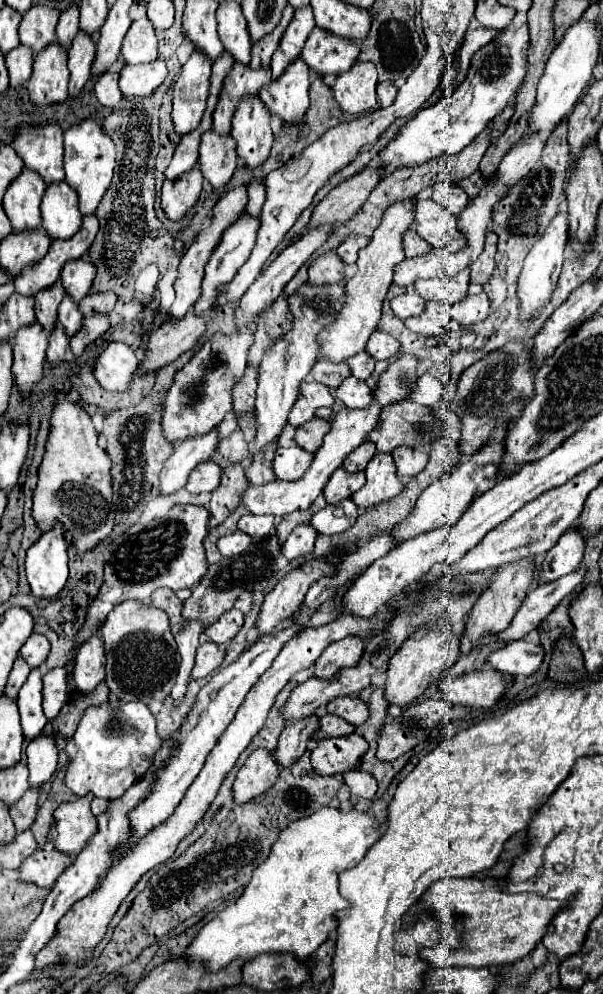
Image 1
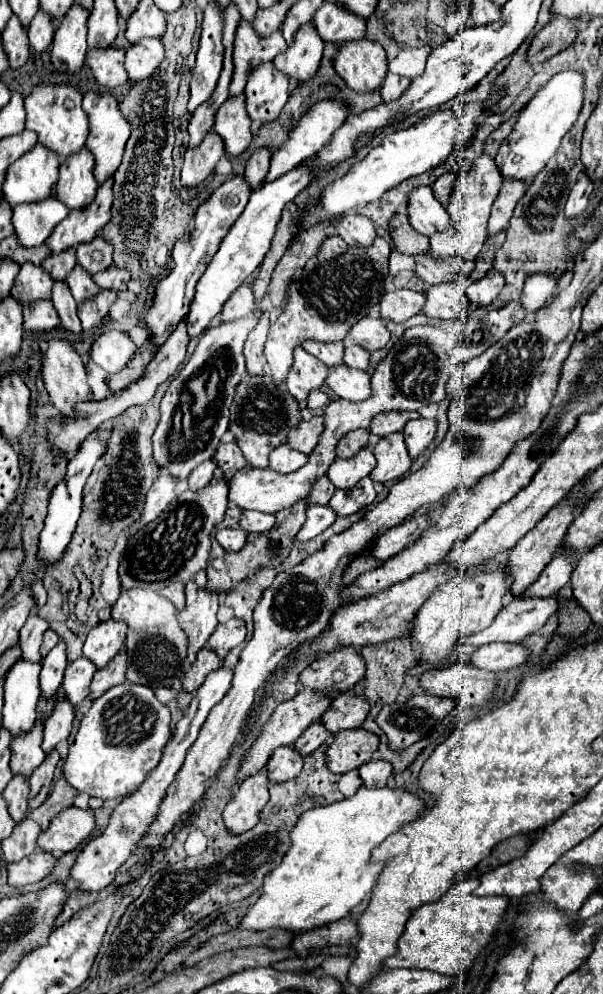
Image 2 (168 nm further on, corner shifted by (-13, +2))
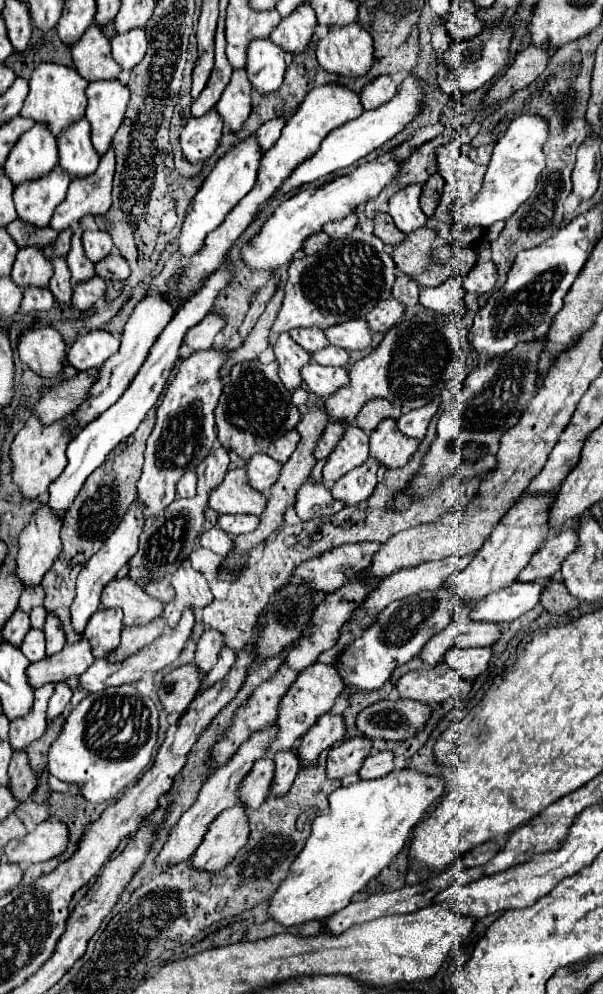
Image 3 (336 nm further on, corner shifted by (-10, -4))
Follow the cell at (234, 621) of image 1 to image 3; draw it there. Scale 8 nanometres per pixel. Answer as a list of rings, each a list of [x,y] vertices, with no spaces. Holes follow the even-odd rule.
[[[207,629],[201,639],[197,641],[197,649],[195,649],[195,661],[193,665],[203,671],[203,673],[209,673],[215,663],[217,663],[217,655],[223,647],[223,639],[221,639],[221,633],[215,633],[213,629]]]

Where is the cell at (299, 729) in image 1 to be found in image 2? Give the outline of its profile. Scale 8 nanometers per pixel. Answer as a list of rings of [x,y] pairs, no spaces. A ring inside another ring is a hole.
[[[284,745],[272,753],[266,769],[272,783],[282,783],[296,777],[302,771],[302,765],[304,765],[304,757],[300,757],[294,745]]]

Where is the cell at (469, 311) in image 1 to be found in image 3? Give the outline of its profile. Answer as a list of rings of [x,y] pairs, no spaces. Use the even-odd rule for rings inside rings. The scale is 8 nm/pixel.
[[[477,259],[477,263],[473,265],[473,269],[463,277],[463,287],[469,293],[483,295],[483,293],[489,293],[493,289],[495,281],[497,281],[495,263],[493,261],[481,261],[481,259]]]

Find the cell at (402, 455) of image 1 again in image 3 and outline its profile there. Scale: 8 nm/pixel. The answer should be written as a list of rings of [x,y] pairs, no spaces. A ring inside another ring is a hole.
[[[433,401],[427,407],[421,407],[421,409],[413,409],[407,415],[399,417],[397,427],[409,437],[423,439],[425,431],[427,431],[427,425],[429,425],[431,417],[437,413],[437,409],[439,409],[439,401]]]

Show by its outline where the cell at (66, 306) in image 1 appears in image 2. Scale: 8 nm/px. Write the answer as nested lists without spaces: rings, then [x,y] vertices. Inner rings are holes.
[[[76,265],[76,269],[68,275],[66,283],[68,283],[70,293],[72,293],[72,297],[76,299],[78,305],[82,305],[84,301],[88,301],[88,299],[92,299],[92,297],[96,297],[96,295],[100,293],[100,289],[98,289],[98,285],[92,281],[92,277],[88,277],[88,273],[84,273],[84,269],[80,269],[78,265]]]

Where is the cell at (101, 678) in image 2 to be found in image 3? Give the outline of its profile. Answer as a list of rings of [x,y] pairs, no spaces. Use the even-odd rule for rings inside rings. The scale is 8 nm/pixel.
[[[157,617],[147,625],[141,627],[123,627],[121,631],[121,643],[117,649],[113,649],[109,653],[109,661],[121,661],[129,655],[133,655],[135,651],[139,651],[141,647],[149,645],[153,639],[157,639],[167,627],[165,617]]]

